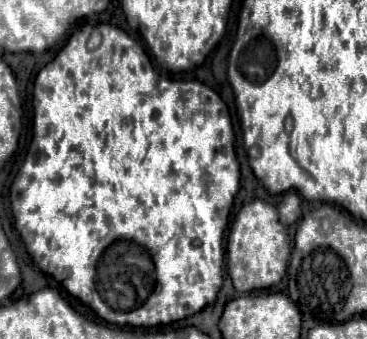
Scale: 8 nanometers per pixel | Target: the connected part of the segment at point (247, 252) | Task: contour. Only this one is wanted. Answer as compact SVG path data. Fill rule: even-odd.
M259 199L243 205L231 225L231 233L227 239L227 271L233 279L233 287L237 291L249 293L255 289L277 285L287 271L289 255L291 247L287 247L285 227L279 223L277 209Z

